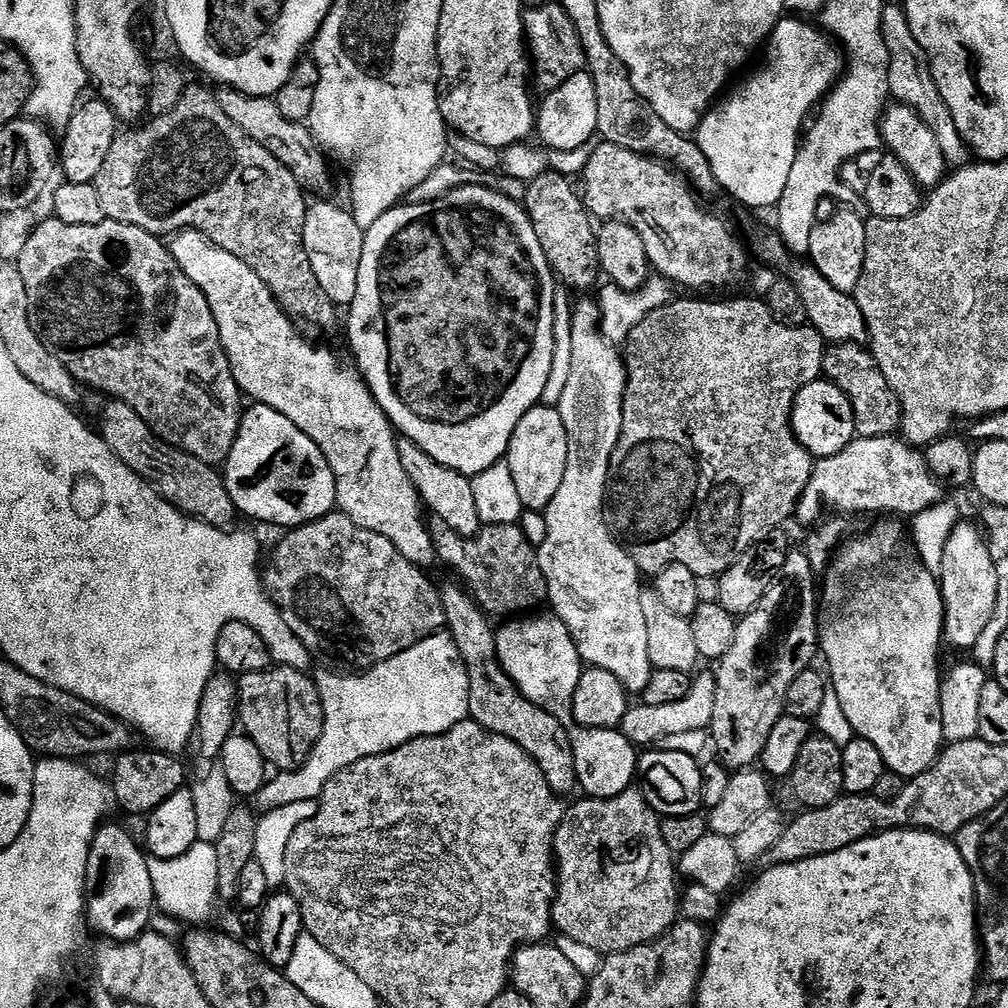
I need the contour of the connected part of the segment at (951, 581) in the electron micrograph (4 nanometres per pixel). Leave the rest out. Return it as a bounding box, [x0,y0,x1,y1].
[938,522,1000,648]

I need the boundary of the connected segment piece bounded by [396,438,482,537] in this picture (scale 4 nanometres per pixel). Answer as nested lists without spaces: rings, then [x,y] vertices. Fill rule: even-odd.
[[[397,439],[398,458],[402,460],[402,470],[406,470],[406,478],[414,482],[414,490],[422,501],[423,507],[435,519],[446,522],[450,530],[459,536],[476,536],[481,530],[480,515],[474,503],[472,481],[458,470],[450,470],[450,466],[442,466],[442,462],[434,462],[426,450],[422,450],[412,440]]]

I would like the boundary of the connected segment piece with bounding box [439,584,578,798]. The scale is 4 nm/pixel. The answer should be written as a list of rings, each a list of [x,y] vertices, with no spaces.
[[[448,584],[439,591],[446,630],[458,646],[458,654],[468,671],[469,717],[487,732],[502,734],[502,738],[510,738],[510,742],[522,746],[538,770],[542,770],[550,790],[557,796],[564,798],[567,792],[575,793],[578,785],[569,729],[560,724],[558,718],[546,714],[546,710],[534,706],[534,702],[527,700],[513,686],[496,657],[496,634],[493,625],[488,625],[489,617],[477,607],[473,597],[460,588]]]

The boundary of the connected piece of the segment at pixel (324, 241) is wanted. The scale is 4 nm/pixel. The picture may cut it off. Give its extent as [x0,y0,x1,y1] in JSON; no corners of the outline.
[303,202,365,307]

